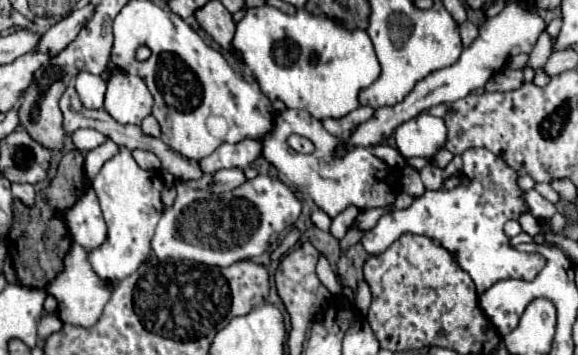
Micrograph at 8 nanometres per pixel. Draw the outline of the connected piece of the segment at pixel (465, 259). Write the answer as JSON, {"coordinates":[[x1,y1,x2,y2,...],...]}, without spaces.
{"coordinates":[[470,148,462,154,462,160,464,170,460,184,454,190,426,190,412,202,412,206,386,212,370,232,364,232,366,252,380,254,402,234,410,232,428,236,446,248,456,264,470,274,478,296,482,296,494,282,506,278,530,280,530,274,512,274,512,248,502,232,502,226,508,220,518,220,520,214,528,212,516,170,486,148]]}

